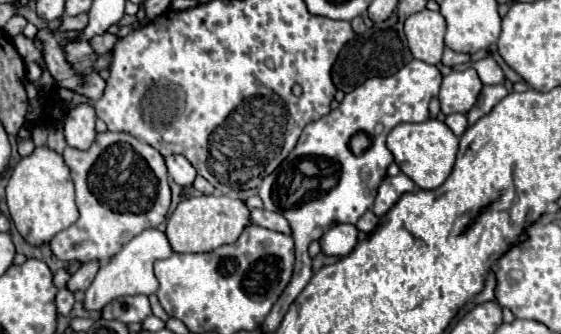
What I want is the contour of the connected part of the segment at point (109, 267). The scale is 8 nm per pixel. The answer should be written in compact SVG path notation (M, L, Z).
M146 229L140 235L136 235L130 243L126 243L108 263L104 263L98 271L98 275L94 277L92 285L86 289L84 293L84 309L88 311L102 311L112 299L116 297L124 297L124 295L152 295L158 289L158 279L154 277L152 265L158 259L166 259L172 255L170 243L166 239L166 235L158 229Z

